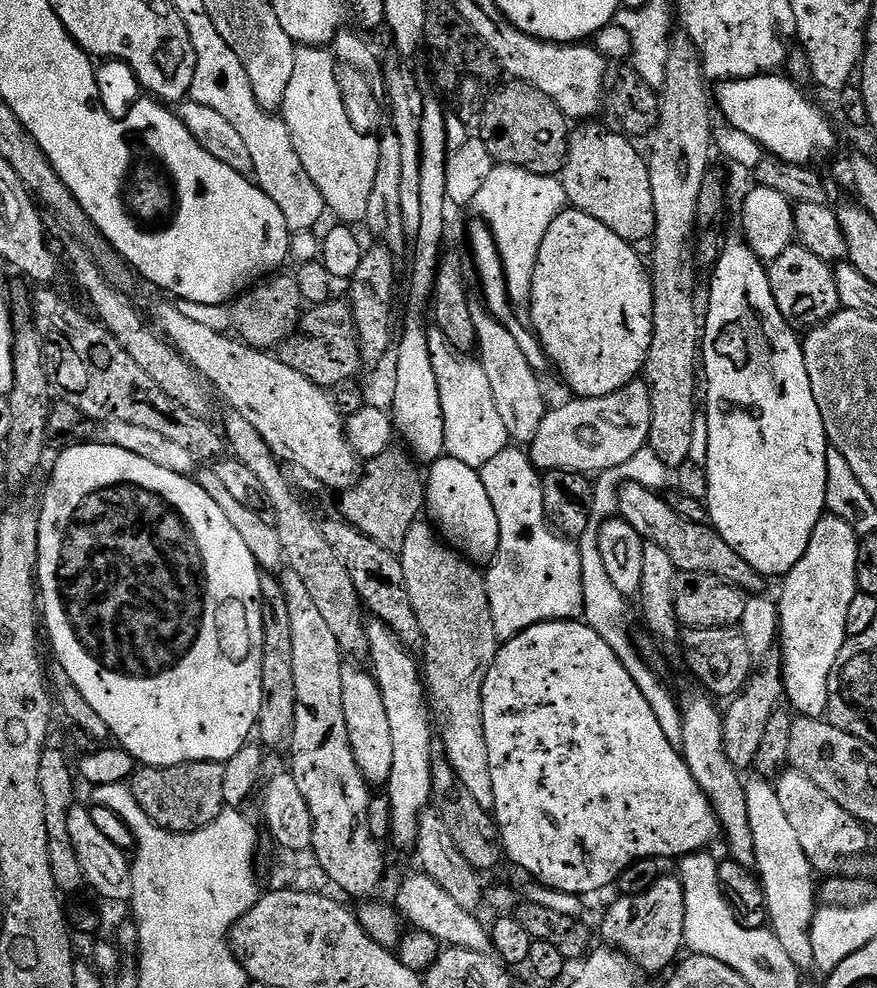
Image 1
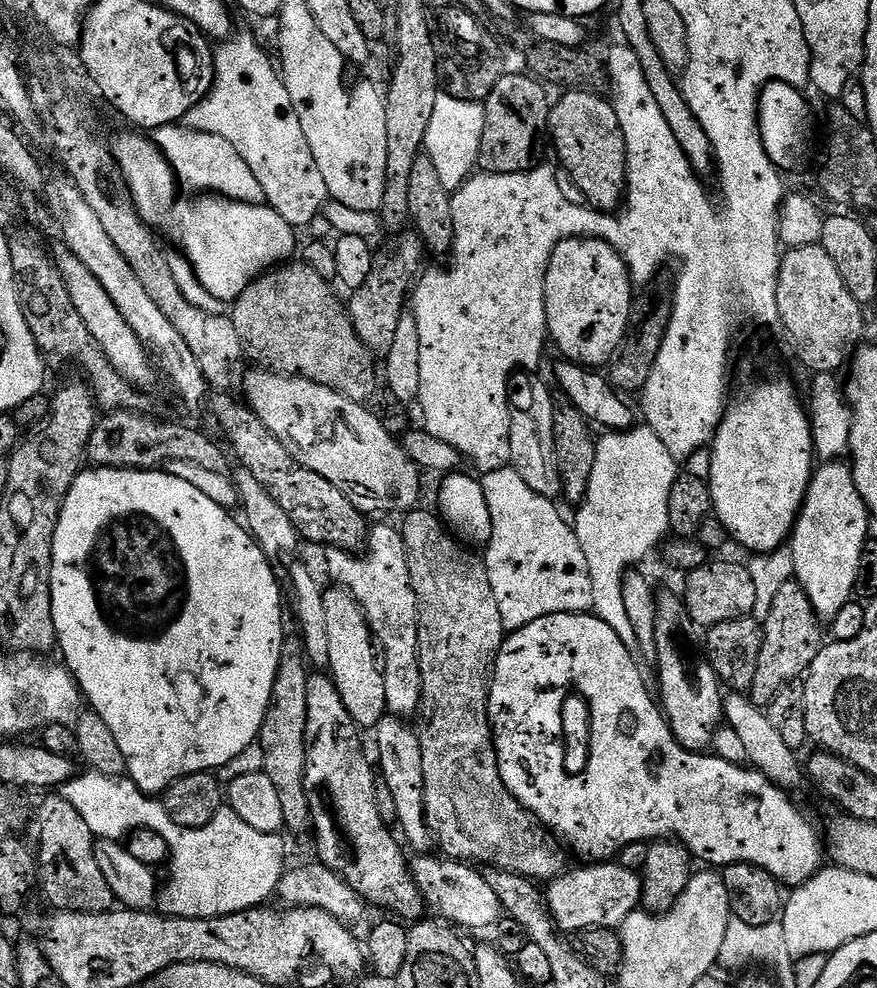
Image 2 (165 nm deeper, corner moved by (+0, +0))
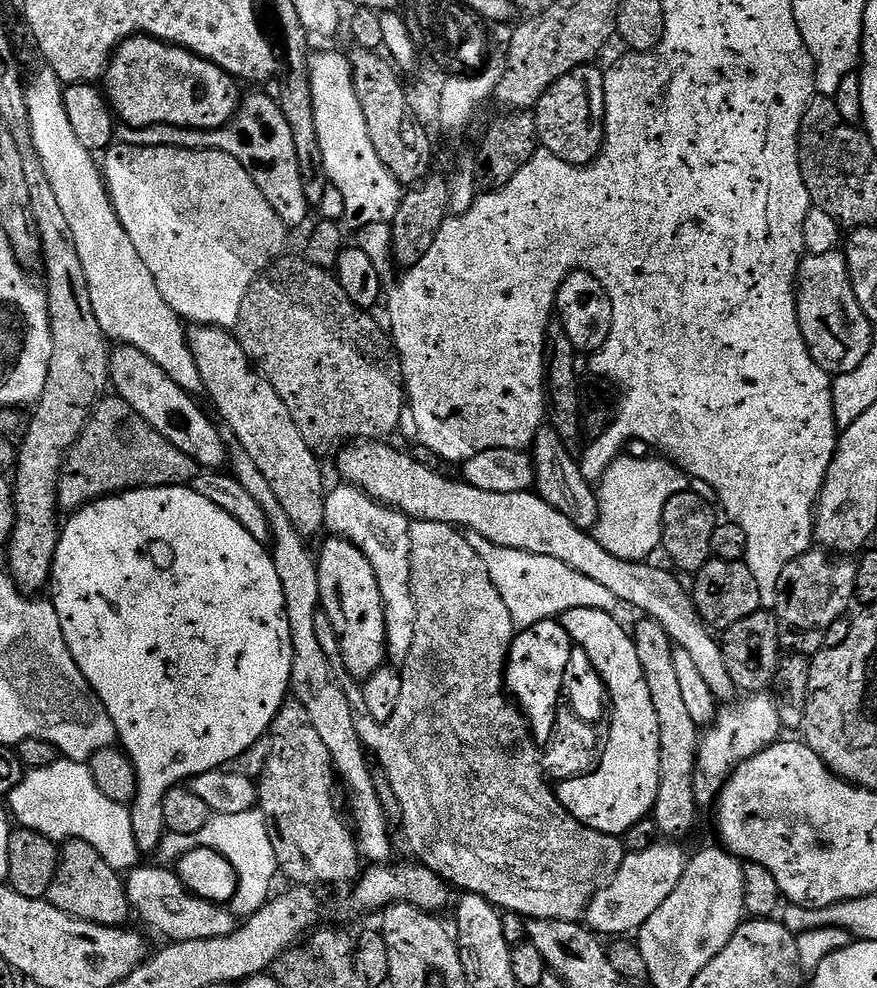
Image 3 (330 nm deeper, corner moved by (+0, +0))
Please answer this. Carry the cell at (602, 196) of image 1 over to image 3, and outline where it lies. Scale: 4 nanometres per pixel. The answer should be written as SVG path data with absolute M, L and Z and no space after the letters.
M592 64L570 70L536 104L536 139L550 154L562 162L587 166L595 160L604 145L604 72Z

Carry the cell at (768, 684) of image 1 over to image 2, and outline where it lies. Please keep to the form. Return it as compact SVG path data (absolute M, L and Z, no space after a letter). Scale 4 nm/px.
M789 582L786 586L782 586L782 590L778 590L778 595L770 606L770 614L762 622L762 627L764 641L762 642L762 650L758 654L758 671L754 674L750 699L759 708L767 709L768 705L774 702L776 695L795 681L792 680L795 676L803 677L807 673L808 668L814 662L814 658L818 658L821 648L826 643L826 632L825 629L824 632L820 629L822 621L816 615L810 598L802 590L802 586L795 582Z

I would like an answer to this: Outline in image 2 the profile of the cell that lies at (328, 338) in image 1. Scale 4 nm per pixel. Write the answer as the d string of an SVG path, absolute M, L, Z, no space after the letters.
M405 230L395 240L396 248L389 252L375 253L370 278L366 278L362 286L355 288L349 295L352 297L347 297L346 300L348 317L352 320L358 338L376 358L384 358L390 354L399 319L406 313L410 293L425 267L424 260L426 261L424 243L415 230Z

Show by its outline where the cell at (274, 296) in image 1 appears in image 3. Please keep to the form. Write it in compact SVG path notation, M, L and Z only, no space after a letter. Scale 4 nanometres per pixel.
M287 256L273 260L246 290L246 298L242 298L242 310L238 314L238 322L234 329L236 339L244 347L244 352L249 360L254 362L255 367L270 382L270 386L274 386L274 390L278 390L278 398L282 398L282 402L286 402L286 410L290 410L290 418L294 418L294 426L298 426L302 438L306 438L306 442L311 446L313 452L323 454L323 452L330 451L331 448L339 449L349 442L383 441L388 438L388 435L392 436L397 431L400 415L406 405L404 367L400 364L396 345L392 343L389 333L385 331L382 324L382 329L380 329L380 324L372 317L371 311L354 306L354 302L350 302L350 298L346 298L346 290L342 290L340 281L329 269L314 266L306 258L300 257L299 260L296 256Z

